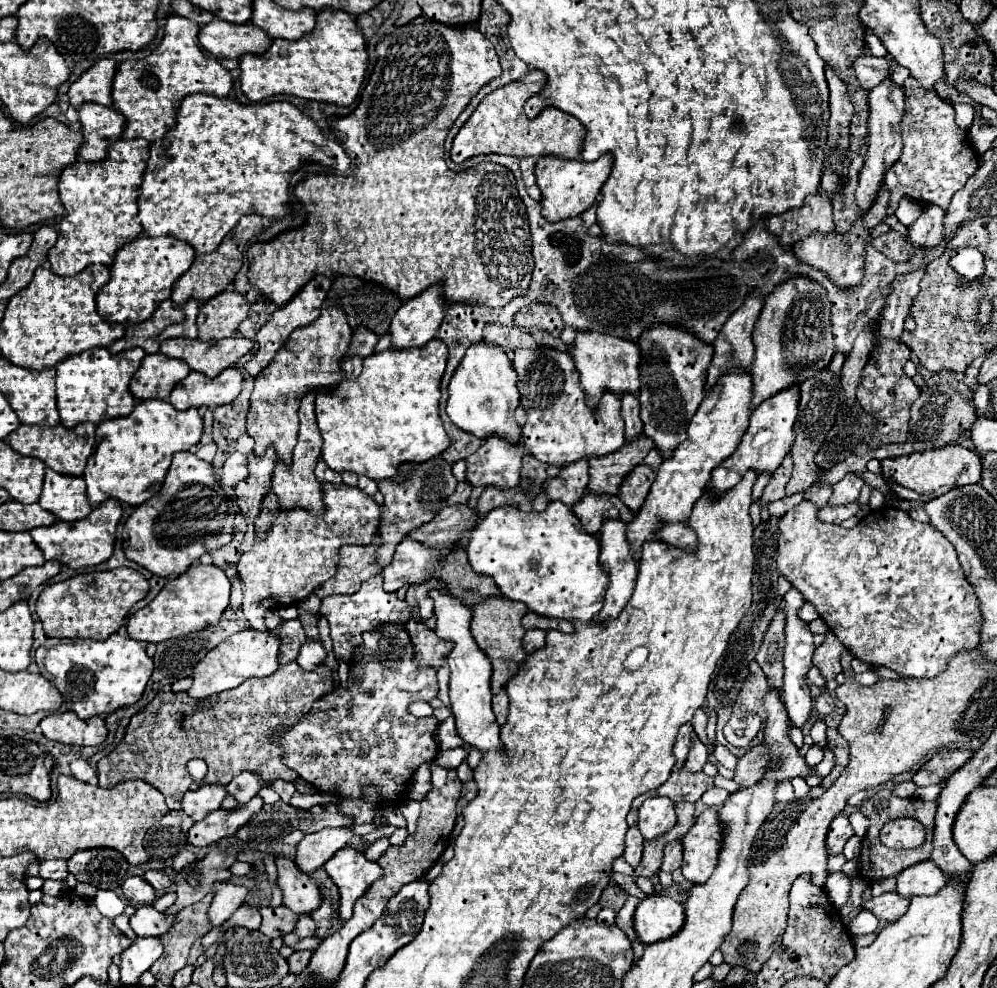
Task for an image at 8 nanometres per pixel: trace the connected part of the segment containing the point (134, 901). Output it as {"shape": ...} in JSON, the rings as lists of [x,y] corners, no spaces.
{"shape":[[[139,875],[127,877],[121,885],[121,891],[131,905],[147,905],[153,903],[157,897],[157,891]]]}

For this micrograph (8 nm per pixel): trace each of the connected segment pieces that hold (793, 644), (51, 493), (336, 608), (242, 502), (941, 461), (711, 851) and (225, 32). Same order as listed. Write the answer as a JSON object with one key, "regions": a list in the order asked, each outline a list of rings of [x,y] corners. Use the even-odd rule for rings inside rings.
{"regions":[[[[789,589],[783,597],[783,607],[781,611],[785,613],[785,649],[783,649],[783,665],[785,665],[785,677],[783,677],[783,701],[785,707],[789,711],[791,723],[795,727],[803,727],[809,719],[809,711],[811,711],[811,695],[807,691],[807,683],[805,677],[809,673],[809,669],[813,667],[811,657],[815,651],[815,643],[813,643],[813,633],[809,629],[809,623],[805,623],[803,619],[799,619],[799,609],[805,603],[805,599],[801,597],[801,593],[797,589]]],[[[53,469],[45,471],[39,505],[61,521],[77,521],[91,513],[91,505],[85,497],[83,477],[69,477],[55,473]]],[[[381,577],[367,579],[361,585],[361,589],[353,595],[333,595],[333,597],[325,597],[321,603],[321,615],[329,621],[329,627],[331,627],[333,651],[343,661],[351,661],[353,649],[357,645],[361,645],[361,633],[363,631],[371,631],[377,625],[389,623],[389,621],[403,625],[403,623],[407,623],[409,613],[411,613],[409,603],[405,599],[399,599],[397,593],[387,593],[383,589]]],[[[269,445],[265,455],[257,457],[255,453],[247,455],[249,465],[249,477],[235,485],[235,499],[241,509],[241,513],[247,517],[249,523],[255,521],[261,509],[261,499],[271,487],[271,475],[275,465],[275,449]]],[[[947,445],[945,449],[931,449],[923,453],[883,459],[881,469],[895,497],[927,503],[935,499],[937,495],[951,491],[953,487],[979,483],[981,481],[981,455],[963,445]]],[[[705,809],[697,815],[697,821],[681,839],[683,853],[683,877],[689,883],[707,881],[717,865],[717,853],[721,843],[721,829],[717,825],[717,809]]],[[[213,19],[209,25],[203,25],[199,31],[199,43],[205,51],[209,51],[213,57],[217,57],[227,69],[235,69],[239,63],[239,57],[245,53],[265,53],[271,45],[269,35],[255,27],[253,23],[245,23],[245,25],[235,25],[235,23],[227,23],[221,19]]]]}

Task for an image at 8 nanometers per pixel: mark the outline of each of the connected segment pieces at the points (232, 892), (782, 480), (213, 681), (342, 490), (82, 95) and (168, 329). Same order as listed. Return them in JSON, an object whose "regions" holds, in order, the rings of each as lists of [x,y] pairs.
{"regions":[[[[217,881],[213,883],[213,903],[209,907],[209,921],[213,927],[221,927],[237,907],[243,905],[245,897],[247,897],[247,887],[243,885],[235,885],[231,881]]],[[[785,455],[785,461],[783,461],[781,469],[777,469],[777,473],[773,473],[769,485],[763,491],[763,497],[761,497],[763,505],[785,497],[785,485],[787,485],[787,481],[791,477],[791,469],[793,469],[793,459],[789,455]]],[[[243,629],[223,643],[219,643],[215,649],[211,649],[193,669],[193,687],[187,691],[193,699],[205,699],[211,695],[217,695],[221,691],[237,687],[247,677],[267,677],[277,671],[277,651],[279,651],[279,637],[265,629]]],[[[321,483],[321,487],[325,503],[321,515],[313,515],[313,511],[301,507],[291,507],[291,511],[279,509],[265,539],[241,555],[237,571],[243,583],[243,601],[247,607],[253,603],[263,607],[279,607],[307,599],[319,585],[333,577],[339,561],[337,551],[341,545],[371,543],[371,537],[377,533],[379,525],[379,505],[357,487],[343,483]]],[[[101,59],[89,71],[81,73],[77,81],[71,83],[67,97],[73,107],[79,107],[85,101],[111,105],[111,83],[115,75],[115,61]]],[[[171,299],[161,303],[149,321],[141,325],[129,325],[125,337],[113,341],[109,345],[111,353],[119,353],[131,347],[143,347],[147,353],[157,353],[163,339],[169,337],[197,337],[197,317],[199,305],[197,301],[187,301],[185,305],[177,305]]]]}

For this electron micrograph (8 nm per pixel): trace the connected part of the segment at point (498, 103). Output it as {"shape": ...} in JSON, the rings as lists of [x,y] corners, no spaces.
{"shape":[[[529,71],[521,81],[513,81],[505,87],[497,87],[489,93],[465,121],[451,145],[451,161],[461,163],[467,157],[481,153],[503,153],[513,157],[543,157],[559,155],[565,159],[579,159],[581,147],[585,143],[587,129],[569,113],[555,111],[553,107],[543,109],[537,119],[529,119],[523,113],[525,101],[539,93],[545,85],[545,75],[541,71]]]}

